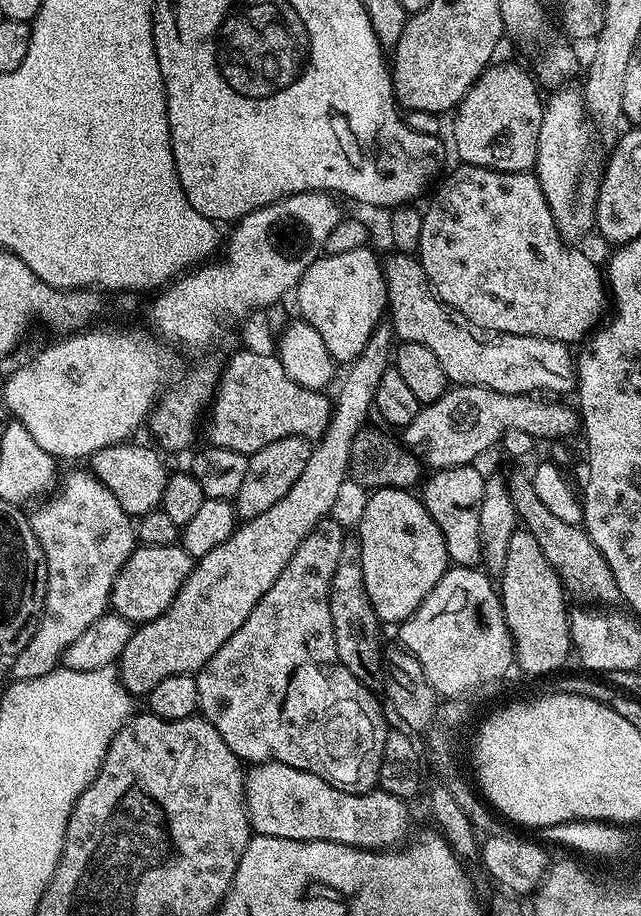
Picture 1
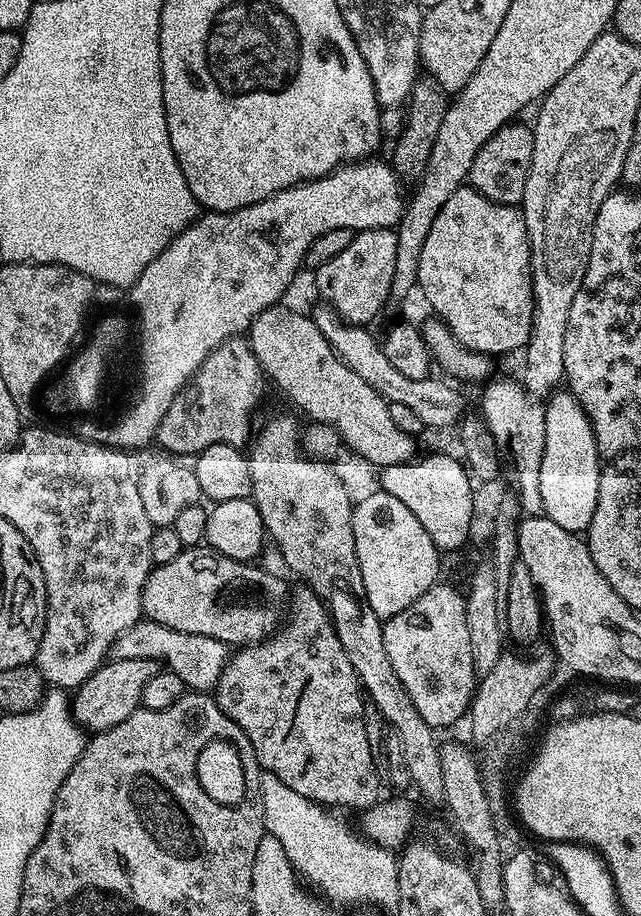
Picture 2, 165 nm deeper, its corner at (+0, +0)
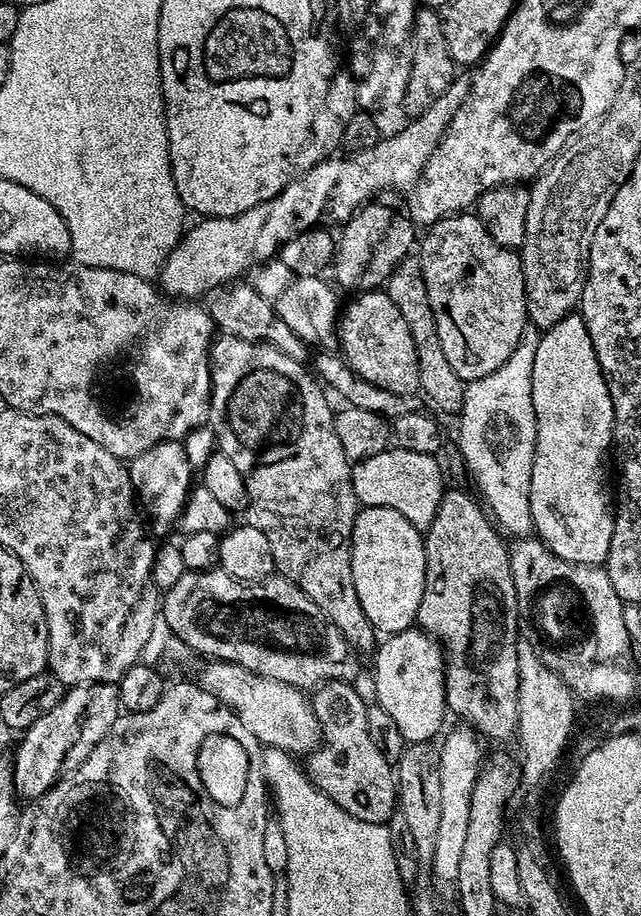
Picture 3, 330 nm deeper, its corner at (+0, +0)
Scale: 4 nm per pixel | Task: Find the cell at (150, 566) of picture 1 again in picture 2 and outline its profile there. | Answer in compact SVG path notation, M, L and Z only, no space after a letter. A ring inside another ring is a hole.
M207 546L185 547L184 552L178 554L178 558L174 558L171 562L166 562L165 564L155 565L152 573L146 578L146 586L140 595L142 598L142 606L144 607L143 615L147 617L147 619L158 622L162 626L170 626L170 630L182 630L186 634L206 634L206 638L218 638L221 642L229 646L258 644L262 640L267 640L273 632L281 627L282 621L286 616L286 609L290 604L290 588L287 588L274 573L267 572L264 568L255 568L256 566L257 565L252 562L226 558L221 552L216 552L213 548Z

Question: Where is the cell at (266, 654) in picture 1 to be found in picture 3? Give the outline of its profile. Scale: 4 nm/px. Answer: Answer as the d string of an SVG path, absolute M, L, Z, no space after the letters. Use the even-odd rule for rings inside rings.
M329 680L319 685L318 691L315 693L317 696L314 696L314 707L316 709L316 717L320 720L320 727L322 729L322 743L315 750L307 753L306 759L308 759L308 764L306 763L306 773L309 779L318 788L320 788L321 791L327 793L330 799L336 802L338 806L343 808L344 811L349 812L354 818L361 819L362 822L387 825L391 816L398 812L398 772L394 767L393 761L386 755L384 749L381 748L380 741L377 740L372 734L370 718L368 717L368 713L370 711L369 705L364 705L363 698L360 697L350 685L351 683L343 680Z

